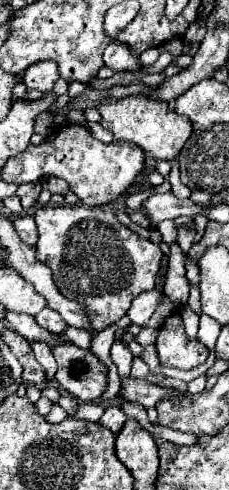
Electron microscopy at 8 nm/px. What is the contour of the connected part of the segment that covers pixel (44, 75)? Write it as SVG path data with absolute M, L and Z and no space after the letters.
M41 60L37 64L31 64L25 72L23 72L23 84L27 86L27 90L41 90L41 92L51 92L55 80L59 78L59 70L57 64L53 64L51 60Z

